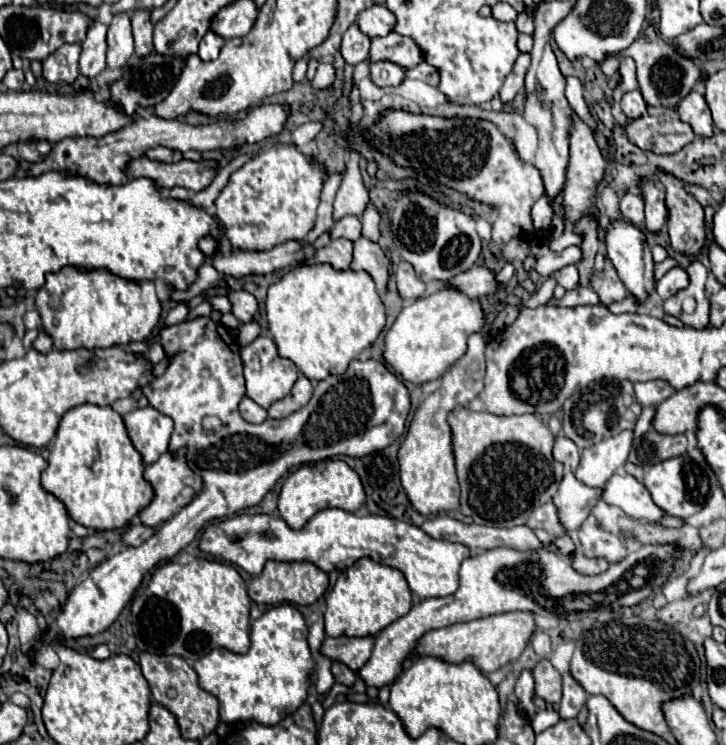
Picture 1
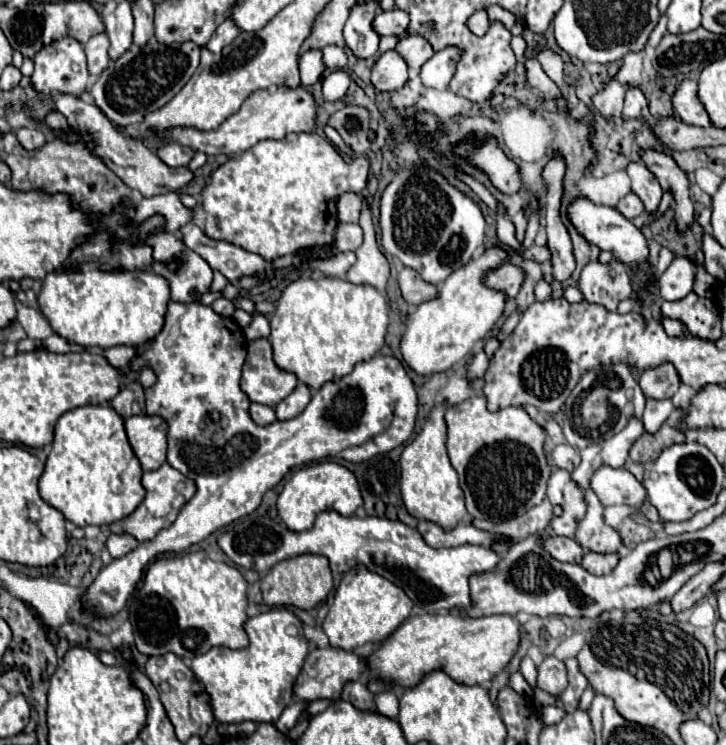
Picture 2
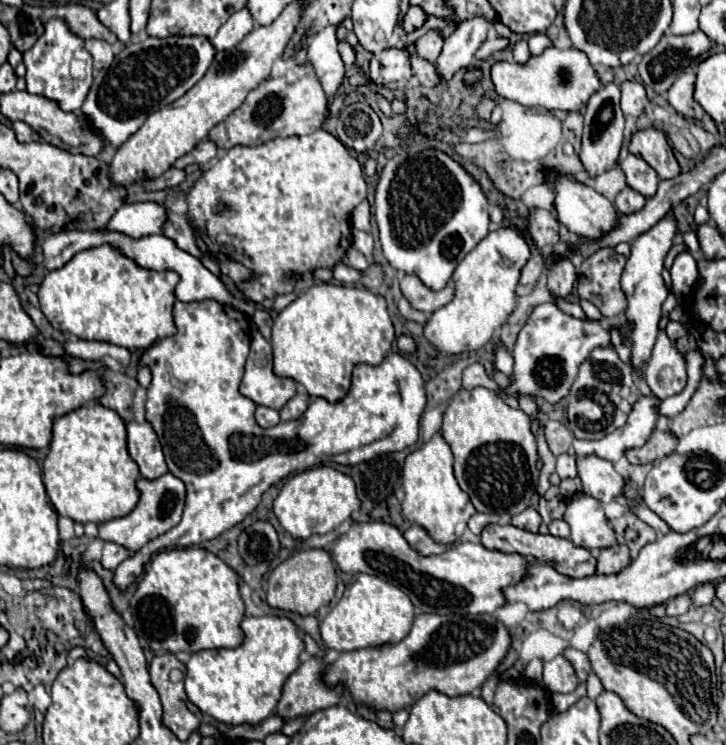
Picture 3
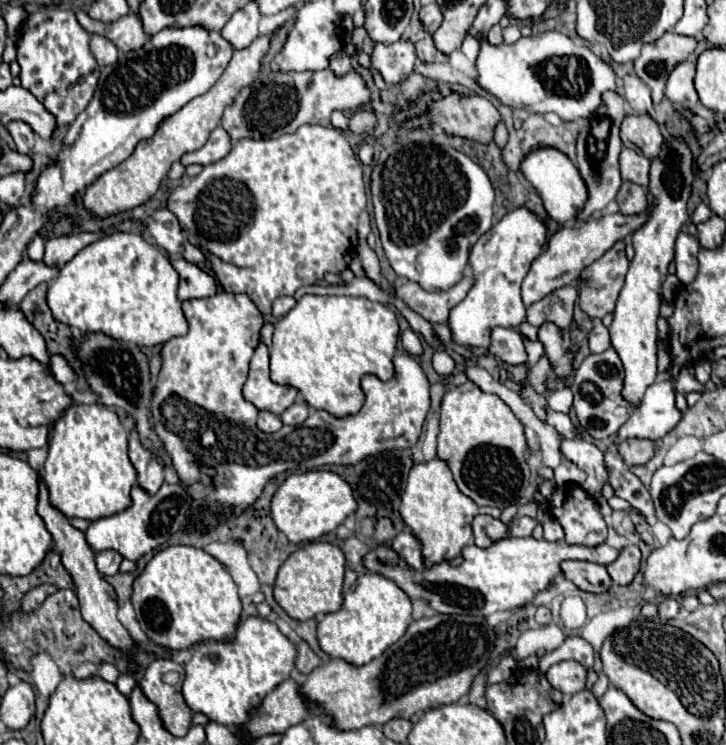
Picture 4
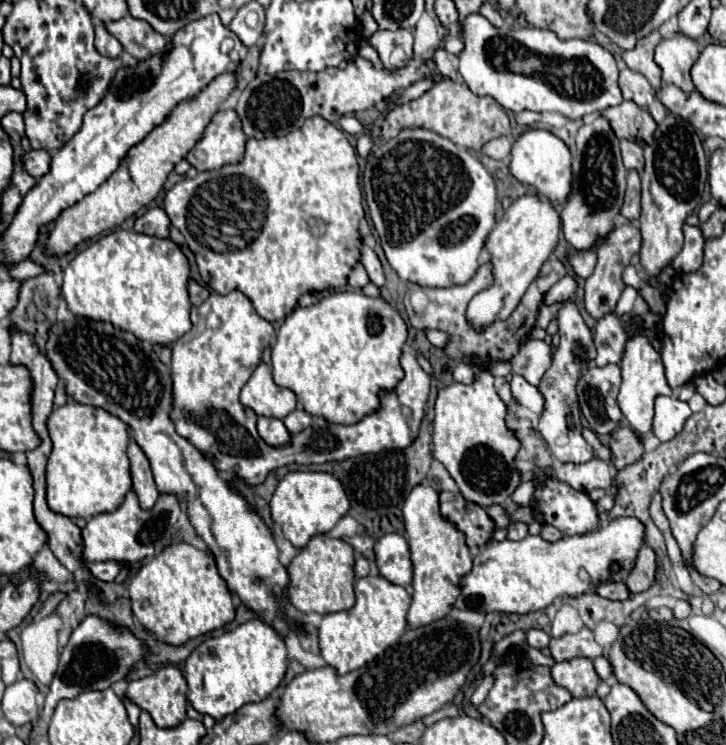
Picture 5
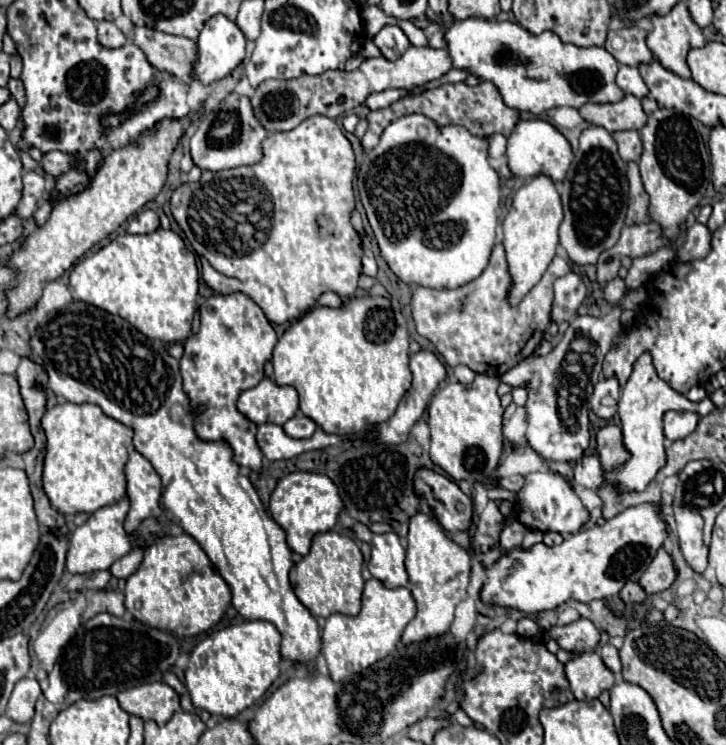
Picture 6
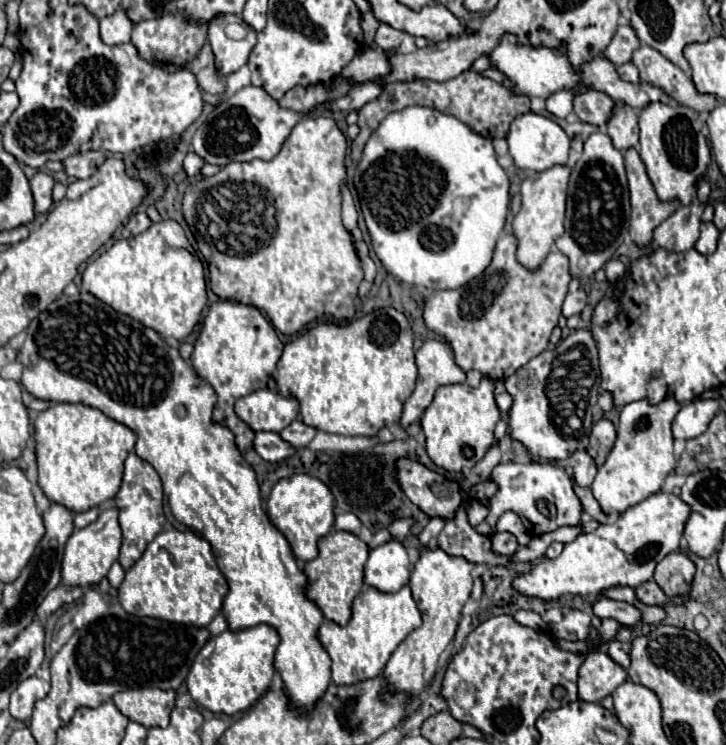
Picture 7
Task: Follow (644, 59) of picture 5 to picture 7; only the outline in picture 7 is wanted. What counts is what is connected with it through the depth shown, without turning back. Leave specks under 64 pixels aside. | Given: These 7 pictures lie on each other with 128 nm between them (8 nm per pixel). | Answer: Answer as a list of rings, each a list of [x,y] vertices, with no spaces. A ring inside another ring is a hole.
[[[620,26],[612,42],[604,48],[602,56],[610,60],[614,66],[620,66],[624,62],[630,62],[630,56],[638,46],[640,46],[640,40],[636,38],[636,32],[630,26]]]

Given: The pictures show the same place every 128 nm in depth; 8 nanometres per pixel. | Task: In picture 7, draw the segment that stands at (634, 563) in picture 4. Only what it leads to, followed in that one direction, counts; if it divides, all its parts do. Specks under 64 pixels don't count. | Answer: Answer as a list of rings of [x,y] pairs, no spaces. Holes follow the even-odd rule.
[[[676,552],[676,554],[668,554],[656,566],[654,580],[670,598],[676,598],[676,596],[684,596],[692,588],[694,574],[696,574],[694,562],[682,552]]]

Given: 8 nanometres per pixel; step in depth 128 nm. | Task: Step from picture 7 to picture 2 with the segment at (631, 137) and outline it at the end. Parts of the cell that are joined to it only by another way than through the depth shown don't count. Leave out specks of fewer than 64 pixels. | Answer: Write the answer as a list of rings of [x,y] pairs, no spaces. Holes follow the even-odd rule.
[[[642,160],[630,162],[626,172],[632,180],[632,192],[640,196],[640,200],[644,202],[648,212],[656,212],[656,204],[660,204],[660,196],[662,196],[662,188],[660,188],[656,176],[646,168],[646,164]]]

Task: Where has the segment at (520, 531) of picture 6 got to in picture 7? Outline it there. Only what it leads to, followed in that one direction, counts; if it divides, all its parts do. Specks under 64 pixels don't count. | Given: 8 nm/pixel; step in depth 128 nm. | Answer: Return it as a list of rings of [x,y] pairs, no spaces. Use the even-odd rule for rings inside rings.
[[[496,532],[492,534],[492,552],[494,554],[502,554],[502,556],[510,556],[514,554],[518,548],[516,538],[510,532]]]

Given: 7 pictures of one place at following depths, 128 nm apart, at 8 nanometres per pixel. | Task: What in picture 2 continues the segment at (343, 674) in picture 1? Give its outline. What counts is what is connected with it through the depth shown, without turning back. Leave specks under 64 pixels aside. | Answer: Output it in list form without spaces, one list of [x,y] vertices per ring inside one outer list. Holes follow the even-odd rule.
[[[348,682],[342,692],[342,698],[350,702],[356,710],[362,710],[362,712],[376,712],[374,696],[376,694],[372,694],[362,682]]]

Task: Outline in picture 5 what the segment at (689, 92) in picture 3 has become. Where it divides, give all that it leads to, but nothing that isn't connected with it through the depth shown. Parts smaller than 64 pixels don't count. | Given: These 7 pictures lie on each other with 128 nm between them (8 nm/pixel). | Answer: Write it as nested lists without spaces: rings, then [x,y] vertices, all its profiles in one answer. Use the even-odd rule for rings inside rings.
[[[676,32],[674,38],[664,38],[654,52],[654,60],[662,70],[662,80],[676,84],[678,88],[694,88],[690,80],[690,68],[696,62],[700,50],[694,38]]]

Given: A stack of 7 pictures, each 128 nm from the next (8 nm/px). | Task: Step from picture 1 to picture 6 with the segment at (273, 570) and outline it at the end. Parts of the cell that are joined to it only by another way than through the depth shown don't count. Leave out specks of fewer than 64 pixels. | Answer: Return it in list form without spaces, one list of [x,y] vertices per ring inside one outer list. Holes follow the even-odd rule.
[[[334,530],[316,534],[312,540],[310,554],[304,556],[290,572],[290,582],[298,600],[314,614],[328,618],[330,614],[356,616],[360,612],[360,596],[364,588],[364,558],[358,544],[344,534]]]

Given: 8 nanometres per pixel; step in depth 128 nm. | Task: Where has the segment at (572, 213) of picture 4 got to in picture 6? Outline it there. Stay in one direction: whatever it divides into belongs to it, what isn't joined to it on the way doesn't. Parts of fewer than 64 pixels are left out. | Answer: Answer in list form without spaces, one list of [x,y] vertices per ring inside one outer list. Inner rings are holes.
[[[520,120],[508,138],[508,166],[514,176],[530,180],[532,176],[544,172],[552,176],[552,180],[560,182],[566,176],[566,170],[572,162],[572,148],[570,142],[548,122],[548,120]]]

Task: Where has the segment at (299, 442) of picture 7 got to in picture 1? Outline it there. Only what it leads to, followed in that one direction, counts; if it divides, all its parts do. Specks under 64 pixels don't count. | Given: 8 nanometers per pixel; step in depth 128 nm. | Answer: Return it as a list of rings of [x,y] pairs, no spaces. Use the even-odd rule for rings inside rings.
[[[300,374],[292,392],[286,398],[274,402],[268,408],[268,414],[270,414],[270,418],[286,418],[288,414],[292,414],[292,412],[300,410],[304,404],[308,404],[310,398],[312,398],[312,384],[306,376]]]

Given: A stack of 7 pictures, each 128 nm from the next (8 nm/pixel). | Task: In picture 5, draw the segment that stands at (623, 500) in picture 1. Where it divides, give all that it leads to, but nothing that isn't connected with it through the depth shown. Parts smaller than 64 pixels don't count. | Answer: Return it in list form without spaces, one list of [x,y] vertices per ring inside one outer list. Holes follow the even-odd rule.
[[[564,302],[564,304],[553,304],[540,306],[536,326],[543,327],[543,322],[551,322],[556,319],[560,326],[560,346],[556,348],[552,356],[552,364],[542,376],[538,390],[544,396],[544,412],[540,414],[536,430],[540,432],[542,440],[546,442],[548,452],[560,460],[560,462],[588,462],[594,458],[594,448],[584,440],[582,436],[582,412],[578,404],[578,394],[576,386],[584,370],[588,370],[590,360],[596,358],[596,346],[594,346],[594,334],[586,326],[584,318],[580,316],[578,308],[574,302]]]

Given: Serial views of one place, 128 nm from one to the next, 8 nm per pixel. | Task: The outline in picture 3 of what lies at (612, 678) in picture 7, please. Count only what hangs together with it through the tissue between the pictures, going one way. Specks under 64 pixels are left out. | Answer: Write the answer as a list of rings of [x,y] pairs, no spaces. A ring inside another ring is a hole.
[[[556,656],[550,662],[544,662],[544,686],[550,692],[574,692],[578,686],[578,676],[572,668],[572,664],[568,664],[568,660],[564,656]]]

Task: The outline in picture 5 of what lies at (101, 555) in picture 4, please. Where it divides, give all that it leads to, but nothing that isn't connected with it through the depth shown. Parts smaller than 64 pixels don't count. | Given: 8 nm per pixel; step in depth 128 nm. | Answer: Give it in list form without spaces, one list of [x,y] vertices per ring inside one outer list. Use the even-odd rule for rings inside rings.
[[[108,560],[108,562],[96,562],[96,564],[86,564],[88,572],[92,574],[92,578],[96,580],[102,580],[102,582],[112,582],[118,572],[120,572],[120,566],[118,562],[114,560]]]

